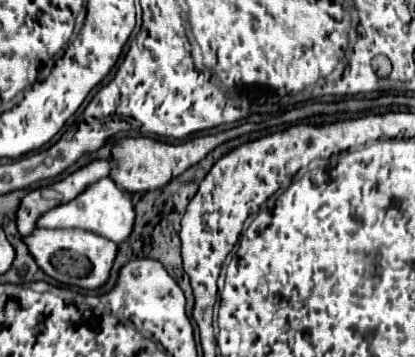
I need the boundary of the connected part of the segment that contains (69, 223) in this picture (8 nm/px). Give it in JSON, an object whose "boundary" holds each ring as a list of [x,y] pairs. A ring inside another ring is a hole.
{"boundary":[[[103,177],[89,185],[79,197],[61,203],[37,219],[37,227],[45,229],[91,229],[93,233],[101,233],[103,237],[111,237],[111,241],[121,243],[129,237],[135,221],[133,201],[119,191],[109,177]]]}

